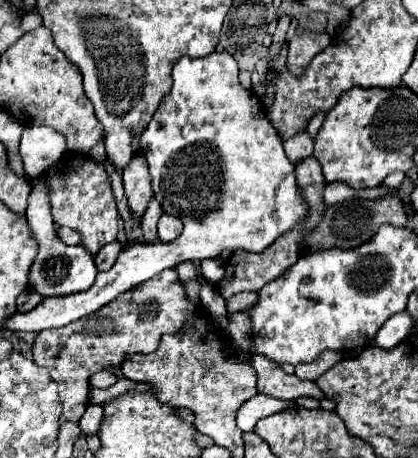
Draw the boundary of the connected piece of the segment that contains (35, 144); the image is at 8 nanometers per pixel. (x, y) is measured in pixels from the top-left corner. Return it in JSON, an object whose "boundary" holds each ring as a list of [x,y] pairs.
{"boundary":[[[25,127],[19,155],[23,159],[23,169],[29,179],[39,177],[43,169],[49,169],[63,153],[67,151],[67,143],[59,133],[53,133],[53,129],[47,127]]]}

